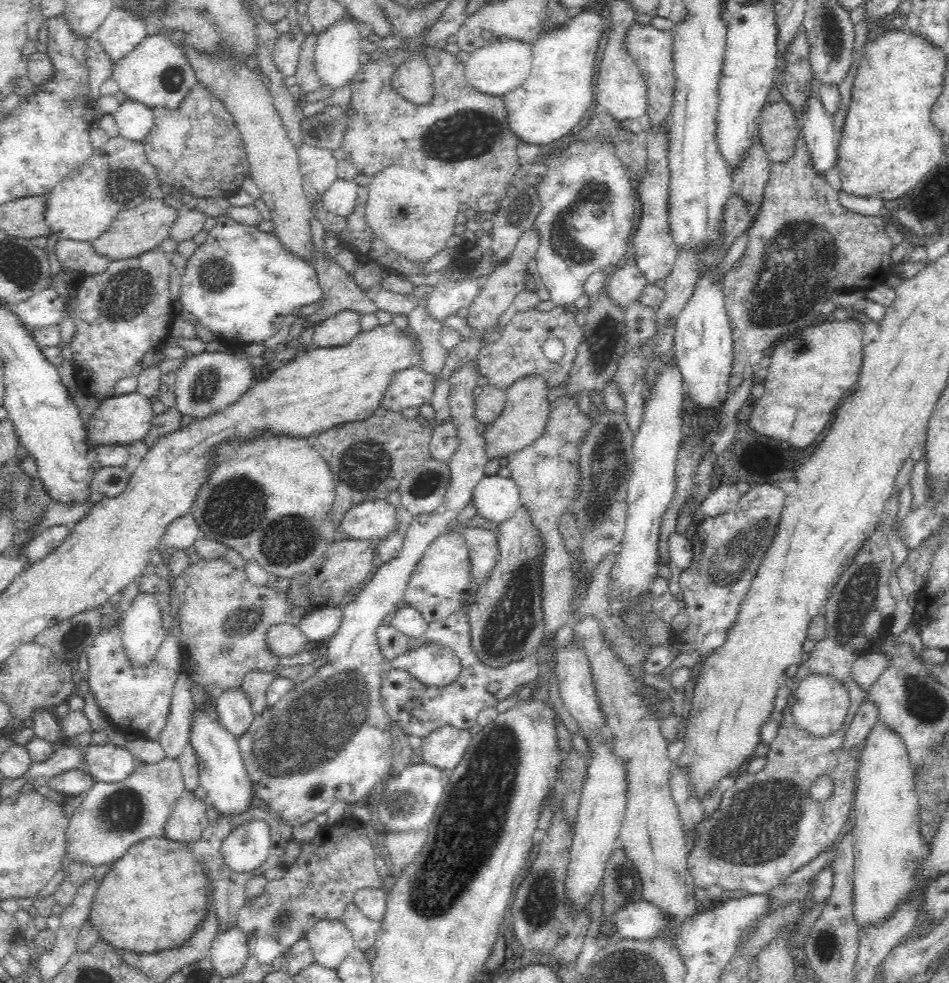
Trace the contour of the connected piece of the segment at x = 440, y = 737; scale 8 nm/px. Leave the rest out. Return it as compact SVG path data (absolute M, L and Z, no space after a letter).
M443 724L428 733L422 741L423 762L450 772L466 752L471 733L468 729Z

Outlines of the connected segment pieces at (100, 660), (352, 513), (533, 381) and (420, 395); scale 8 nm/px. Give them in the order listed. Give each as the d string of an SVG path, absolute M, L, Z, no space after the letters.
M120 621L115 627L100 629L94 642L84 652L89 664L89 688L98 695L98 707L104 715L112 715L112 721L125 733L157 740L166 726L172 706L173 690L177 674L157 663L146 669L134 669L127 662L119 630Z
M385 499L357 502L346 511L338 526L339 536L346 539L386 537L398 522L397 510Z
M524 376L524 378L515 379L514 384L506 390L507 398L503 412L500 413L498 418L486 424L486 431L482 434L484 448L489 459L505 460L509 454L522 450L525 446L530 446L530 443L533 443L543 433L551 404L547 397L548 391L544 380L539 376Z
M419 366L406 367L397 370L390 375L387 387L379 400L379 408L390 412L401 413L408 407L420 407L422 404L430 404L433 396L433 375L426 374Z

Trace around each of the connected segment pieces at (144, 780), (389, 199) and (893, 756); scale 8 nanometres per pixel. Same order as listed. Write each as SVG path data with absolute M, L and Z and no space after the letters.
M167 756L149 766L136 763L134 772L124 782L96 781L82 795L82 804L70 816L66 829L66 858L86 866L111 865L133 844L148 837L164 836L166 822L184 789L179 762Z
M398 165L369 178L366 222L372 232L394 252L409 261L431 261L446 248L448 238L456 230L461 202L450 190L440 190L425 173Z
M878 716L870 727L865 742L858 750L857 787L853 809L855 810L854 833L854 913L861 927L874 923L891 913L905 899L913 887L913 874L919 862L929 853L919 835L917 823L918 796L915 791L915 770L910 763L906 741Z

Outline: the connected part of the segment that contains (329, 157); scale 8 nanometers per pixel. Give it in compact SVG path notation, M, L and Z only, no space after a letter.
M304 143L302 148L297 149L299 158L299 170L302 177L308 178L316 194L326 193L330 184L337 180L337 163L332 151L318 149Z

